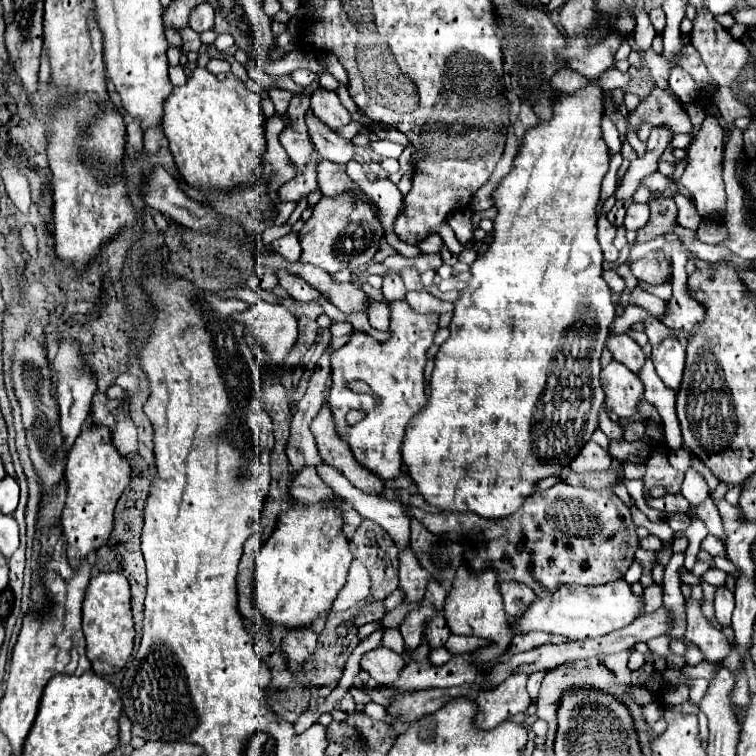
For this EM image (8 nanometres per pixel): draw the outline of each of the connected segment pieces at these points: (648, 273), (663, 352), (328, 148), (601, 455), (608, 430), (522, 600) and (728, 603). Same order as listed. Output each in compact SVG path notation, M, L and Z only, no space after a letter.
M649 252L645 258L641 258L641 260L631 264L631 272L633 272L633 276L637 280L659 284L671 274L671 262L663 254Z
M667 338L661 346L653 348L651 352L651 360L655 364L659 378L667 388L675 392L679 392L679 386L683 382L683 366L685 366L683 358L685 358L685 346L675 338Z
M315 116L311 118L311 122L307 122L309 126L309 138L313 140L319 158L323 160L331 160L335 164L347 164L353 158L353 144L351 140L341 138L339 134L335 134L331 128L327 128L323 122L319 122Z
M589 440L587 446L583 446L583 450L577 454L577 458L569 464L569 468L575 472L609 470L611 468L611 456L599 444Z
M604 408L599 413L599 428L603 430L610 440L623 440L623 427L618 422L610 419Z
M503 582L499 586L499 592L503 596L505 614L511 622L517 622L517 618L521 618L523 612L527 612L527 606L531 606L531 602L535 602L537 598L529 586L523 586L519 582Z
M717 588L715 592L715 620L719 626L729 628L731 626L731 614L735 608L735 598L727 588Z

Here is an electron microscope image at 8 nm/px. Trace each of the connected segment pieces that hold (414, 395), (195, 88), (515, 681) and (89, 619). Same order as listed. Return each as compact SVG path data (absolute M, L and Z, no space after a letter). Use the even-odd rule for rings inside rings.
M395 300L389 304L389 334L391 338L387 342L377 342L375 338L371 338L367 332L353 332L349 342L335 350L331 354L331 388L327 394L327 406L335 418L335 432L339 434L341 440L345 440L351 446L351 452L355 456L355 460L371 470L375 476L379 476L381 480L389 480L395 478L401 470L401 440L405 434L405 424L409 422L411 416L415 416L427 402L427 394L425 394L425 384L423 384L423 370L425 370L425 362L427 362L427 350L433 344L433 336L439 330L439 314L419 314L415 310L411 310L411 306L407 306L407 300ZM351 380L363 380L369 386L367 394L355 394L351 390L347 390L347 382ZM351 410L363 410L365 418L359 420L355 426L349 426L345 422L347 412Z
M195 68L183 86L175 86L163 106L163 134L175 158L179 174L195 186L231 190L239 184L255 184L261 174L265 146L265 114L259 96L243 80L227 72L223 80L207 68Z
M511 674L505 682L493 690L477 694L473 700L477 706L475 724L477 728L491 730L497 724L509 720L509 716L521 714L529 706L529 694L525 690L527 674Z
M99 572L87 586L85 604L82 605L82 630L87 640L87 658L99 676L119 672L133 652L135 630L129 598L129 582L119 572Z

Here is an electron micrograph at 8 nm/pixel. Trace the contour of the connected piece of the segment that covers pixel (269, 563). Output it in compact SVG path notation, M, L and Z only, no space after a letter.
M293 504L291 510L283 512L279 524L271 538L265 542L255 570L255 590L259 610L269 626L283 626L285 630L297 630L303 626L313 626L313 622L333 608L333 602L347 582L347 572L351 568L353 556L347 540L341 534L341 510L331 506L303 506Z

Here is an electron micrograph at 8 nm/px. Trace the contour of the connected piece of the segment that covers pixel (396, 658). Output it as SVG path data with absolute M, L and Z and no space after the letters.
M379 646L361 658L361 670L375 676L379 684L393 682L393 676L399 676L399 670L405 666L405 660L387 646Z

